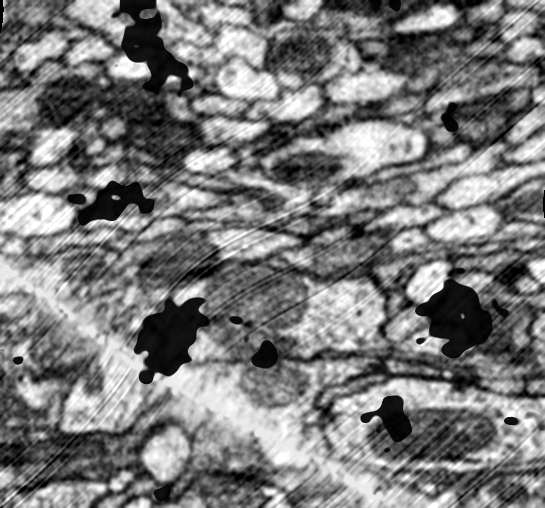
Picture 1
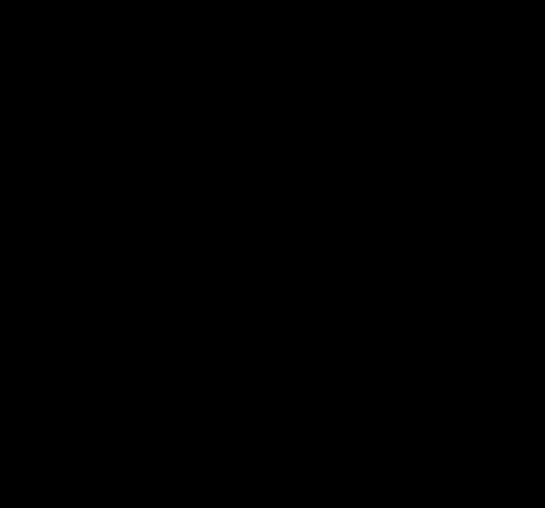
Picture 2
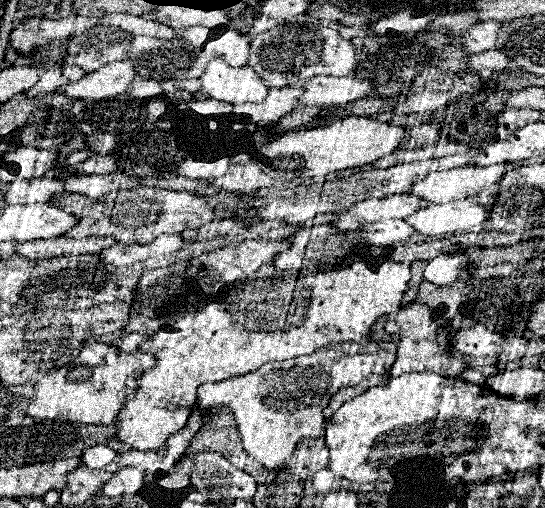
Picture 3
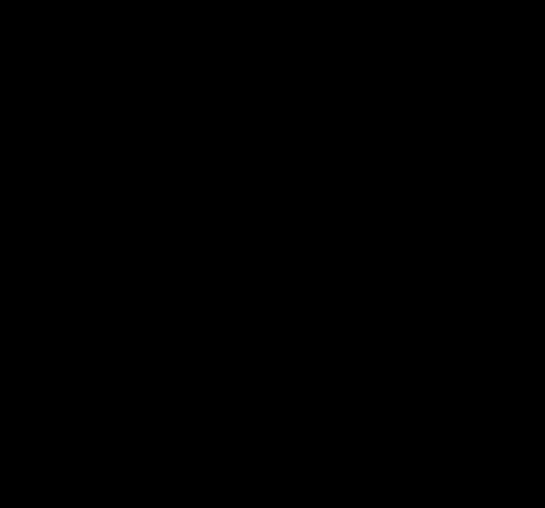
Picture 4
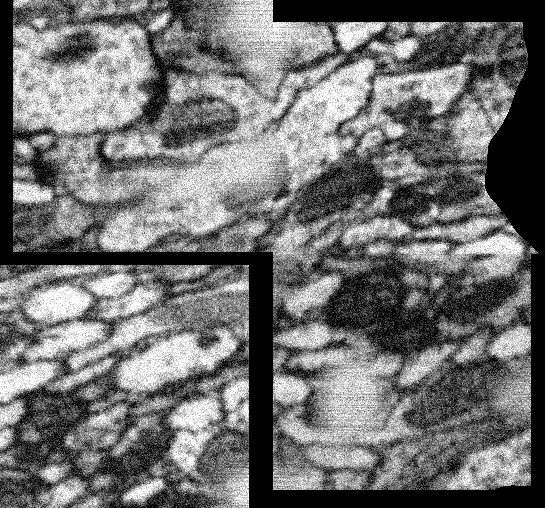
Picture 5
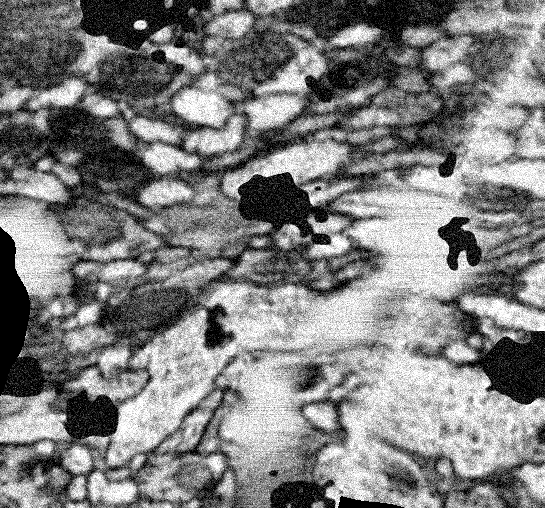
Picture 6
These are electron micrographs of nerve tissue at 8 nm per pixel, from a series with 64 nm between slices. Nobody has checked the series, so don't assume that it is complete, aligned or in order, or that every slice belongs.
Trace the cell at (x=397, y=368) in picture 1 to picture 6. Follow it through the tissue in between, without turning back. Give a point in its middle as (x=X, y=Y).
(x=433, y=322)

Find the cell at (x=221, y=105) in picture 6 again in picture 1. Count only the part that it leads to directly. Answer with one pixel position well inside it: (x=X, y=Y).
(x=236, y=81)

